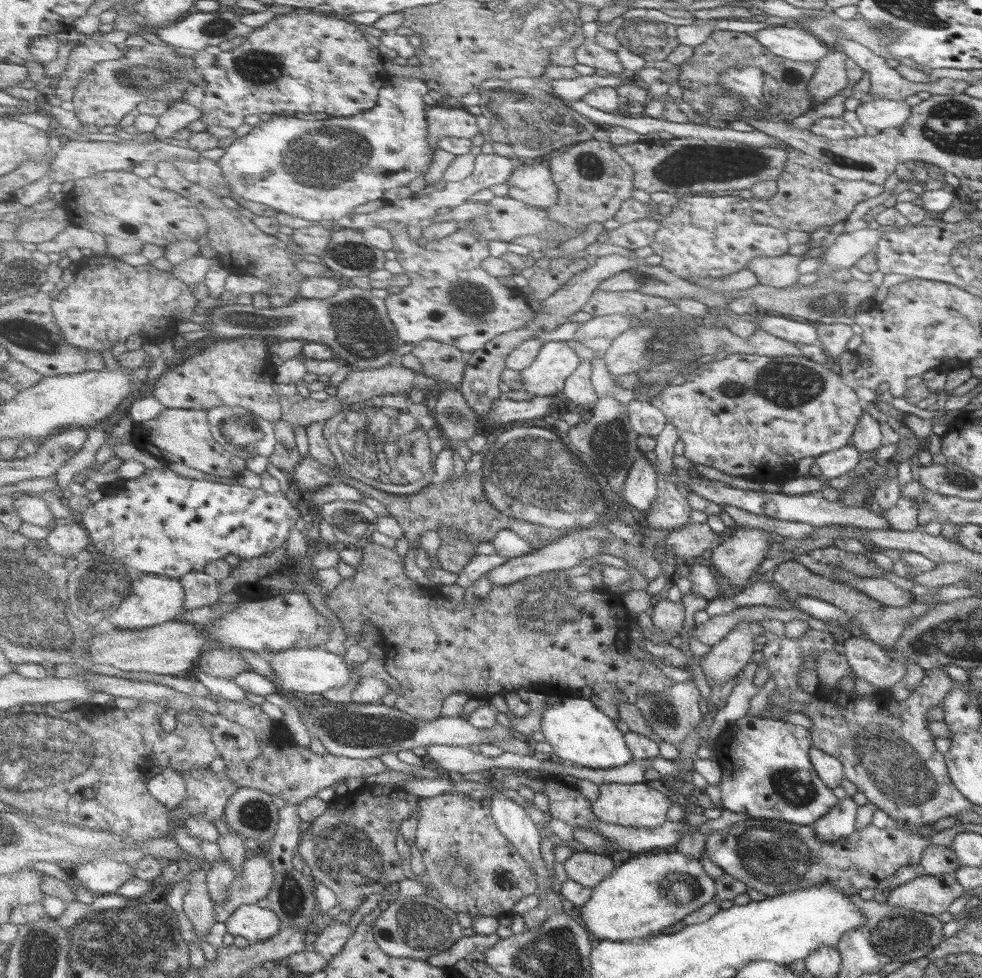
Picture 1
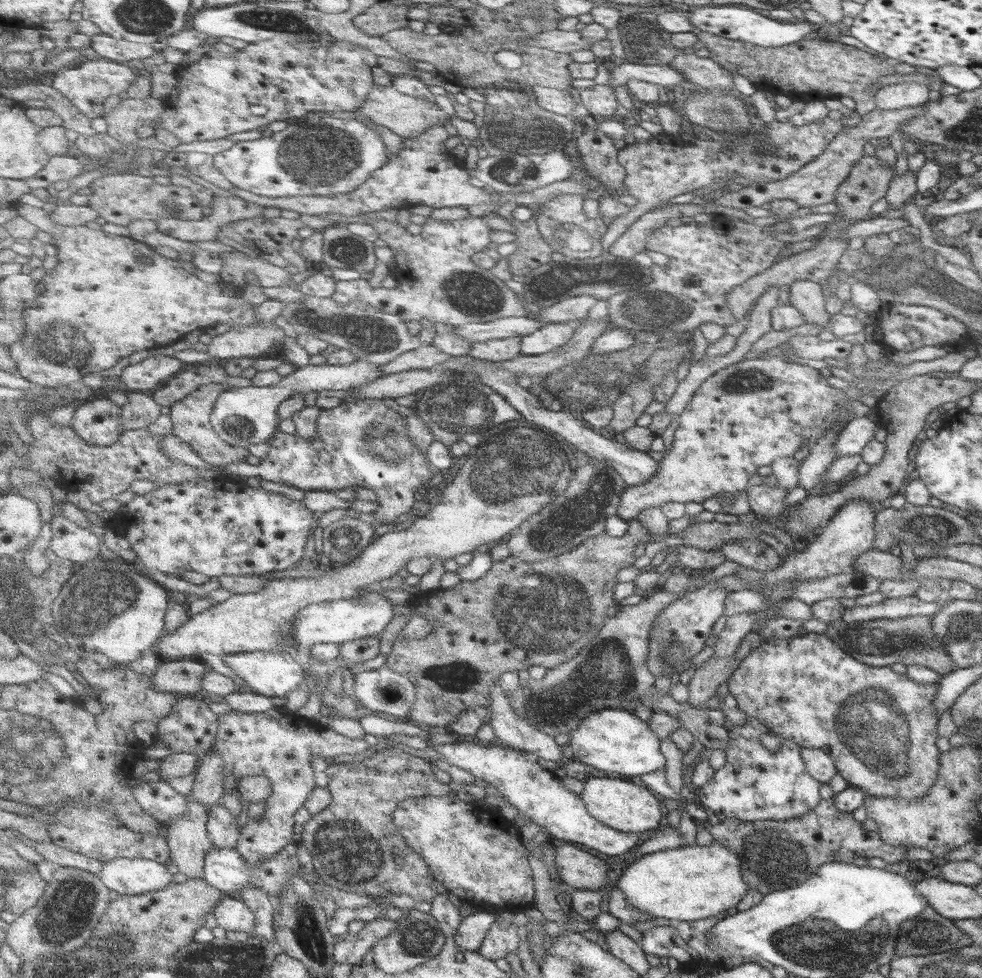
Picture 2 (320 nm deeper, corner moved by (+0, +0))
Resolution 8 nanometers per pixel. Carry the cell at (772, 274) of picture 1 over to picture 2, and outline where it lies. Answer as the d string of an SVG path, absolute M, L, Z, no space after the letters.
M796 281L790 285L788 304L795 306L796 310L804 317L807 324L818 325L825 330L831 319L831 314L826 310L826 293L819 283L811 281Z

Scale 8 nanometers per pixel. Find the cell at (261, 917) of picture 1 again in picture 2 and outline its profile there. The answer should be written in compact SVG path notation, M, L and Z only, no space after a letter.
M226 896L217 904L214 914L219 926L230 935L238 931L252 935L257 923L253 910L240 898Z

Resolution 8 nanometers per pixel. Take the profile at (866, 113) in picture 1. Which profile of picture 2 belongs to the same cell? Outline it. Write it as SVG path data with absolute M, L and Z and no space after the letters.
M919 82L896 83L883 86L875 92L878 109L896 110L924 105L928 101L931 88Z

